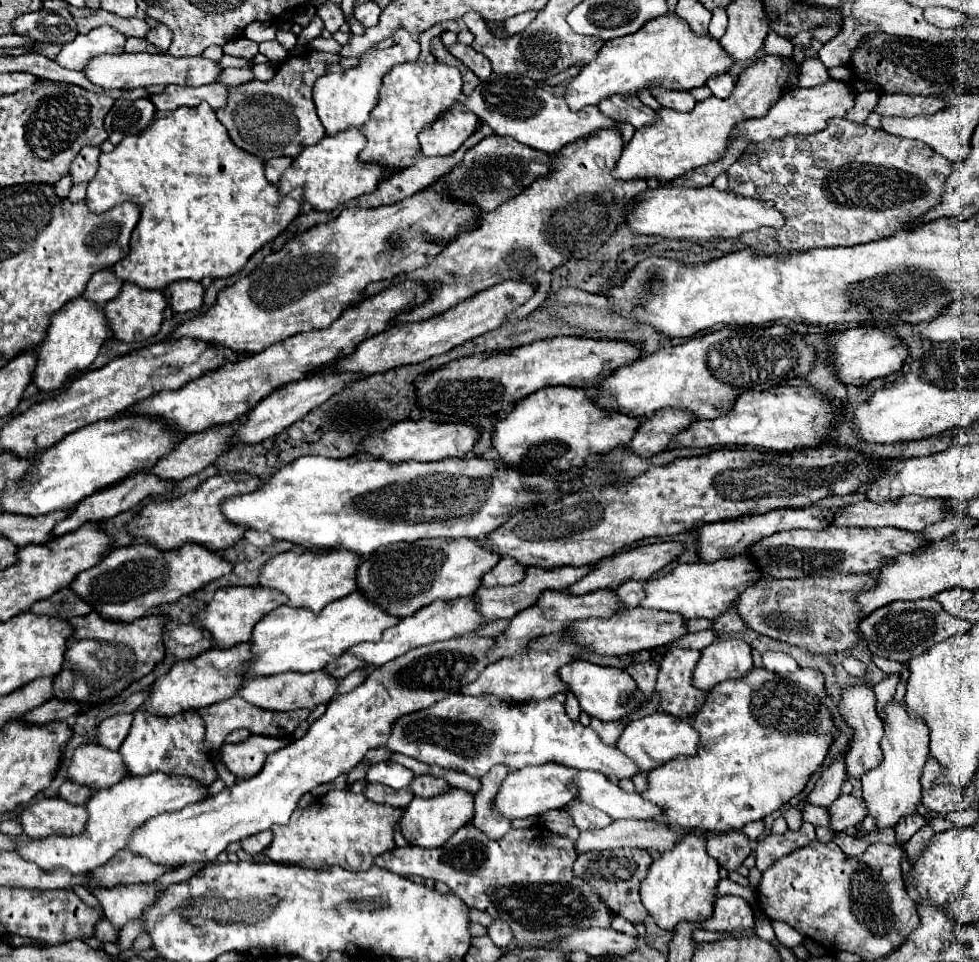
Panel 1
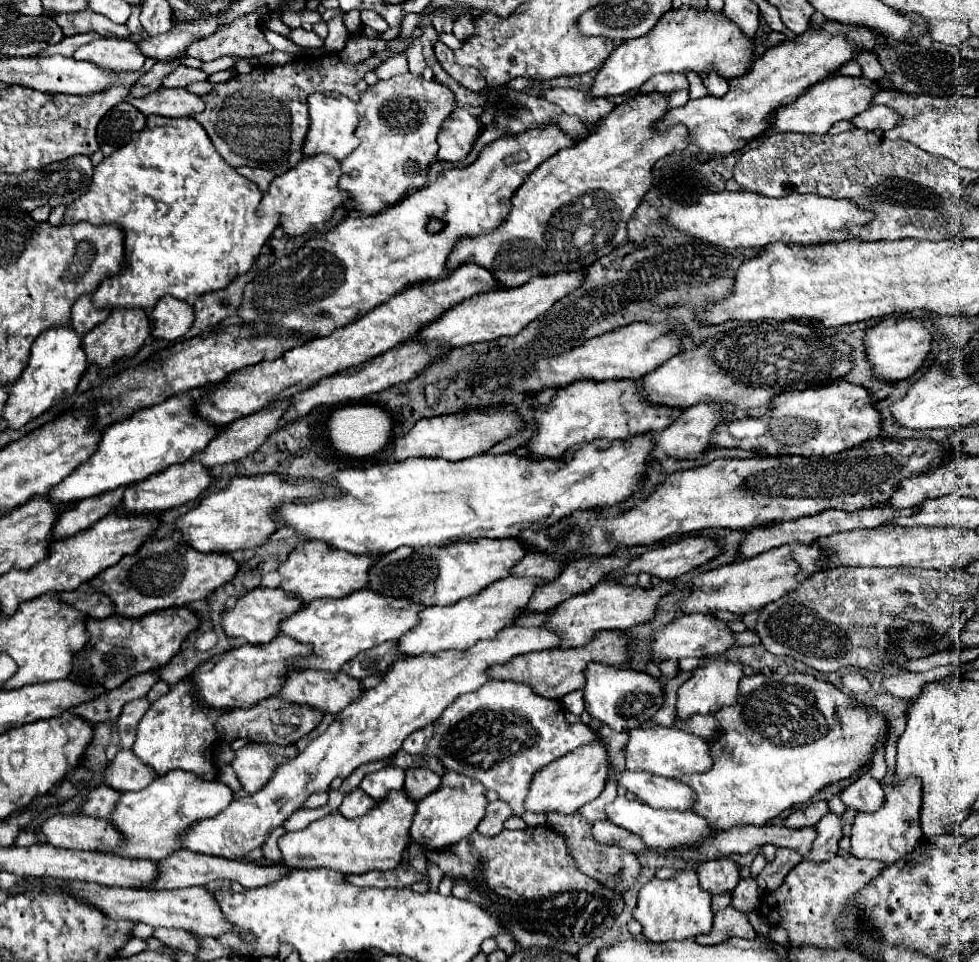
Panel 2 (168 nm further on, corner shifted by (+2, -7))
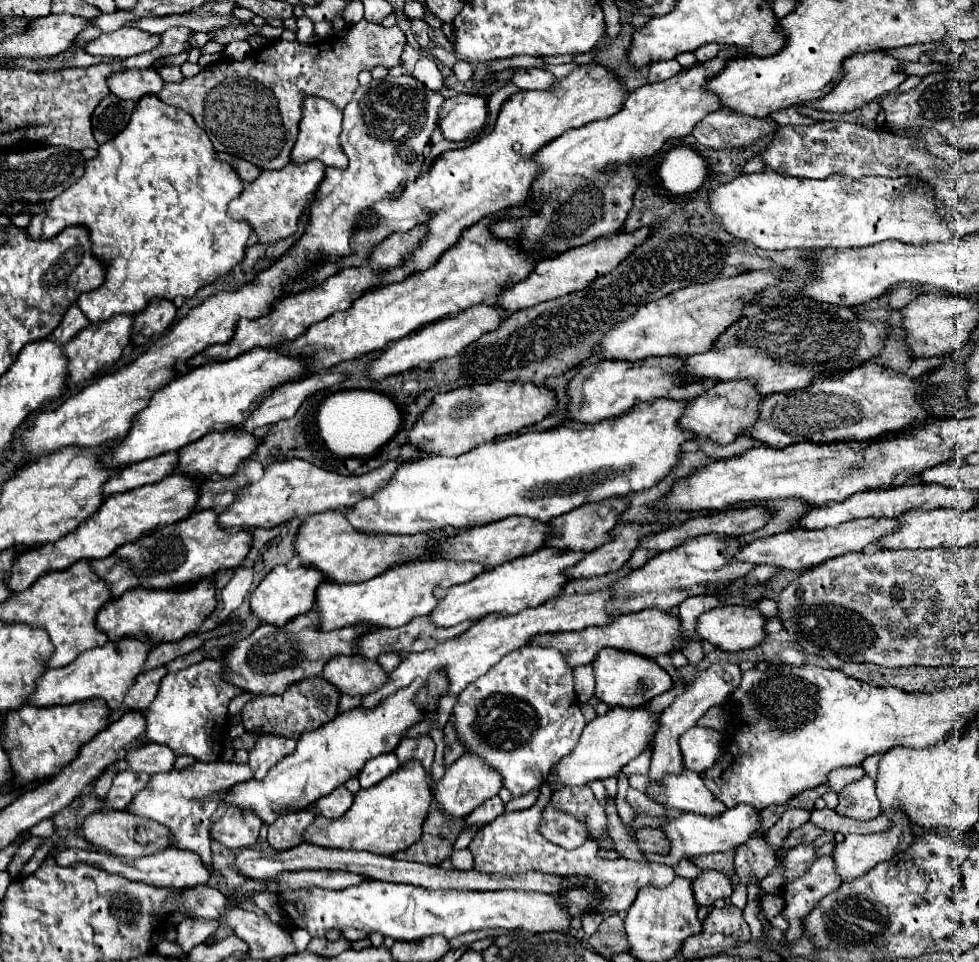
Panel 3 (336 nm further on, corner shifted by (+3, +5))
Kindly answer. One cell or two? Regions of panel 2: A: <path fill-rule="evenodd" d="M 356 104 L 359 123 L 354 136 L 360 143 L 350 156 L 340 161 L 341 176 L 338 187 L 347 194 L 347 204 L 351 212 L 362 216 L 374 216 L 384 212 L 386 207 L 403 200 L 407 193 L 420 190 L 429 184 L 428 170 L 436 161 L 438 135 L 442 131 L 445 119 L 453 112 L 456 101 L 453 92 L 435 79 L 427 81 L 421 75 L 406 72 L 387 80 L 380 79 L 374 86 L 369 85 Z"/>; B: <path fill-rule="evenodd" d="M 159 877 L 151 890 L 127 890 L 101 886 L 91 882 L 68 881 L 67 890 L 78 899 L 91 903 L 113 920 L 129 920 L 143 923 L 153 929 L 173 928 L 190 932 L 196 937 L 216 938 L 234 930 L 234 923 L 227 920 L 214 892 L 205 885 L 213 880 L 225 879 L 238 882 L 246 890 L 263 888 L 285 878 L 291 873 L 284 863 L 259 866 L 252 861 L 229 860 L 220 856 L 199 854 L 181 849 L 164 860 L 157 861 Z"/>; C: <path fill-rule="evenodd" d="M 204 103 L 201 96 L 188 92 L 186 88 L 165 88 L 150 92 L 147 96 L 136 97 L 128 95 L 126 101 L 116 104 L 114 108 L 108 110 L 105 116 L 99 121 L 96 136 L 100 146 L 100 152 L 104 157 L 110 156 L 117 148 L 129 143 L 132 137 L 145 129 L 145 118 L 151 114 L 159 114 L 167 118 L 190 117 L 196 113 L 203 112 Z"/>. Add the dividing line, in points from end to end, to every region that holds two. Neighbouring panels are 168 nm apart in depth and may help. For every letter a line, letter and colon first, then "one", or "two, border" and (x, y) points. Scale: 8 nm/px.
A: one
B: two, border (204, 886), (191, 885), (170, 889), (153, 888)
C: two, border (126, 101), (136, 108), (145, 117)

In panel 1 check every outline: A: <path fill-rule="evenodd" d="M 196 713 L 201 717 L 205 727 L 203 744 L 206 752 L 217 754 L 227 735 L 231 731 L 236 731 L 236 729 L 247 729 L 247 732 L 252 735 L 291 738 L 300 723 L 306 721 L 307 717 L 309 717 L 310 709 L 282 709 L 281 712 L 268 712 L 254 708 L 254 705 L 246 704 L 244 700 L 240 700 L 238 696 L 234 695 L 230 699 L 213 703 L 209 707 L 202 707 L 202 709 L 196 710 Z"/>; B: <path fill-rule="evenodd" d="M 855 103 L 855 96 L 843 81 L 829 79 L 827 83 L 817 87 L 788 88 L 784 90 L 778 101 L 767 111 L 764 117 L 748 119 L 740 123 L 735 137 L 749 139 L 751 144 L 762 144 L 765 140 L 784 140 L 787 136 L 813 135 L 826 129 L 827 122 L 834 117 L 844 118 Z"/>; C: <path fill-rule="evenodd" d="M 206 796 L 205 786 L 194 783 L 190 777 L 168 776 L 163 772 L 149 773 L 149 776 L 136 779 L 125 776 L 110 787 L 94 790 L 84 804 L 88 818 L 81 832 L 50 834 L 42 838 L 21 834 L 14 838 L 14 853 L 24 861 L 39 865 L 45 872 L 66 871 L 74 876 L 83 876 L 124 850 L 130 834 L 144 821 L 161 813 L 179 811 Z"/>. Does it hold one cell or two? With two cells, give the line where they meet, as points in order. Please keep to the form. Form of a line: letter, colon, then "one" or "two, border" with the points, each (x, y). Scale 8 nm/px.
A: one
B: one
C: one

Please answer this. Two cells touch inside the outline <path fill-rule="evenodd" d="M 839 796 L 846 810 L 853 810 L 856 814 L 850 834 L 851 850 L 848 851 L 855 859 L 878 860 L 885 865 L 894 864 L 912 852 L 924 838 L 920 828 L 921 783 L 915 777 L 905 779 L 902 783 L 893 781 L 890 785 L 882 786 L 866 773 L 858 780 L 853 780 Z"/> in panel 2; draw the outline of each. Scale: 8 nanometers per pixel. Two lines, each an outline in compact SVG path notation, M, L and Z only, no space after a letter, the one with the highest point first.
M868 773L858 780L853 780L839 796L846 810L853 810L856 815L878 812L885 799L883 786Z
M915 777L905 779L902 783L893 781L890 785L883 786L883 790L884 804L878 812L855 815L850 834L851 850L848 852L855 859L878 860L890 865L912 852L924 838L920 828L922 790L920 780Z

